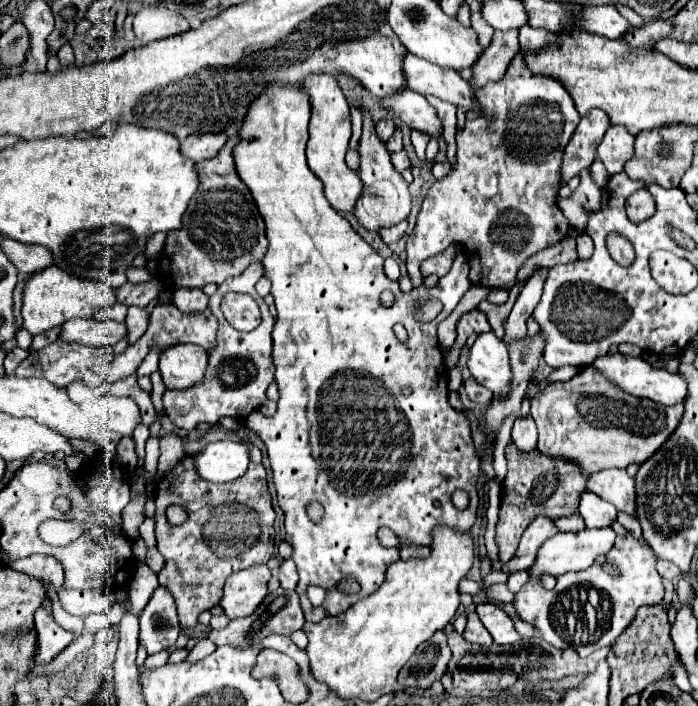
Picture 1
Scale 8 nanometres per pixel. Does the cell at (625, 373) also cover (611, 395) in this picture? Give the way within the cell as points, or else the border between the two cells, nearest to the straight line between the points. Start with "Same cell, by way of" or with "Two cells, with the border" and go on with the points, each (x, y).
Two cells, with the border (596, 368), (596, 370), (600, 371), (600, 374), (603, 374), (609, 381), (612, 381), (612, 384), (621, 388), (624, 392), (638, 398), (643, 398)

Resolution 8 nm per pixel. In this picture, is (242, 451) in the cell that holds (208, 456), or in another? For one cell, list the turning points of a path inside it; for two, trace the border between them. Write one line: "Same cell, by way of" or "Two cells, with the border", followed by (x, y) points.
Same cell, by way of (237, 455)

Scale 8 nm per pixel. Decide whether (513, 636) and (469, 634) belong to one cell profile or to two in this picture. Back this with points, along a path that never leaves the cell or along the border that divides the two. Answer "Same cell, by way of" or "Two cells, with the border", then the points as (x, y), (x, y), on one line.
Two cells, with the border (473, 609), (480, 617), (486, 630), (492, 635), (493, 642)

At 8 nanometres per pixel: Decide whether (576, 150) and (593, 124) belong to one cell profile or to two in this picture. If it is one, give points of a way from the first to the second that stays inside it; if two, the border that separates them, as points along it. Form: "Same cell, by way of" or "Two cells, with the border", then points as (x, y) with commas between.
Same cell, by way of (577, 139), (586, 139)

